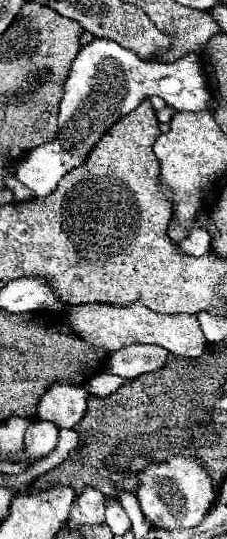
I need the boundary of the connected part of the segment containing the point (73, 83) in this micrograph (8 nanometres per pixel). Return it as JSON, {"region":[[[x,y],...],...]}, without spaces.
{"region":[[[96,37],[90,43],[82,46],[78,55],[74,59],[70,75],[66,79],[64,85],[64,97],[60,103],[60,133],[52,143],[44,143],[40,147],[36,147],[34,151],[30,151],[16,167],[16,179],[26,185],[36,197],[46,197],[54,191],[54,187],[58,185],[58,181],[64,177],[66,171],[80,167],[86,159],[86,155],[92,151],[92,147],[100,141],[102,133],[106,133],[106,129],[110,129],[120,117],[128,115],[130,111],[136,109],[136,105],[146,99],[158,95],[162,97],[170,107],[174,107],[176,111],[204,111],[208,109],[208,101],[210,101],[210,89],[208,89],[208,81],[206,81],[206,73],[200,65],[200,57],[190,53],[174,63],[158,63],[158,61],[142,61],[138,59],[130,49],[124,49],[122,45],[114,43],[112,39],[104,39],[104,37]]]}

